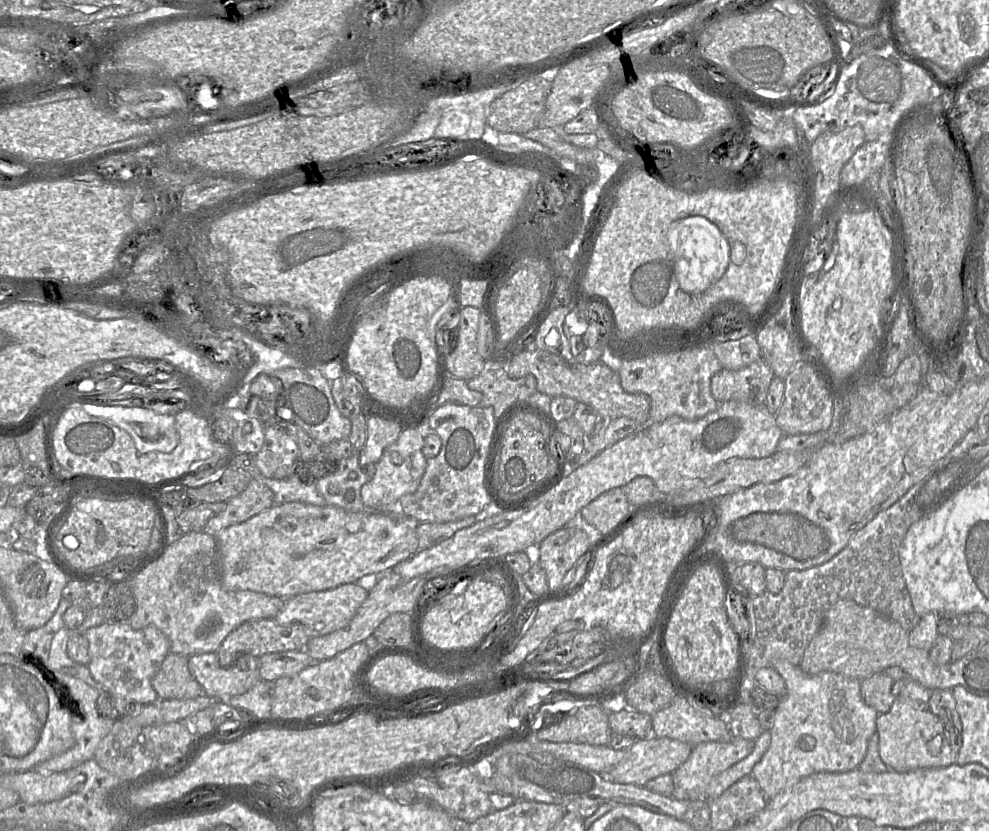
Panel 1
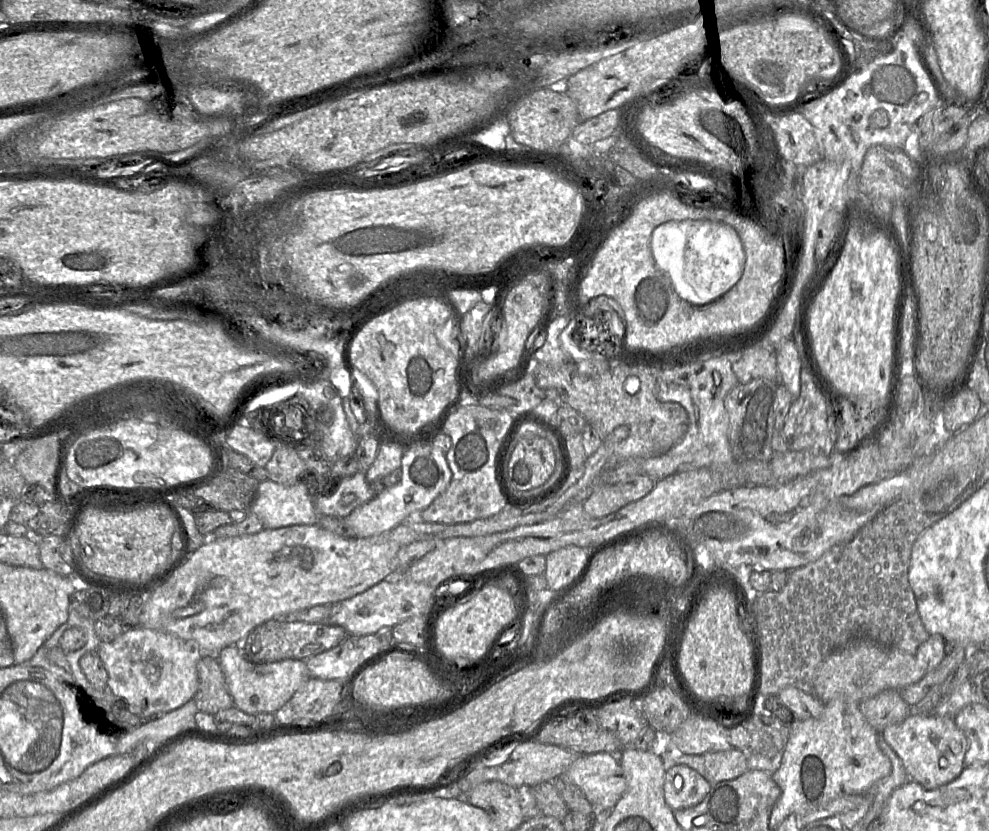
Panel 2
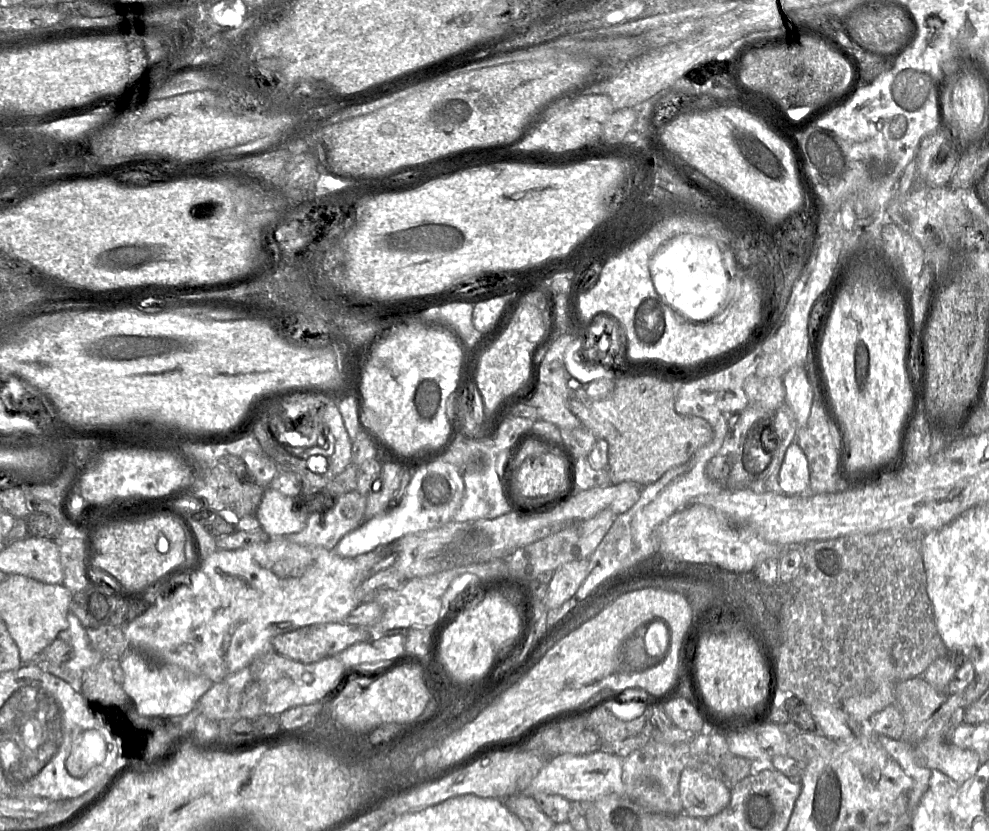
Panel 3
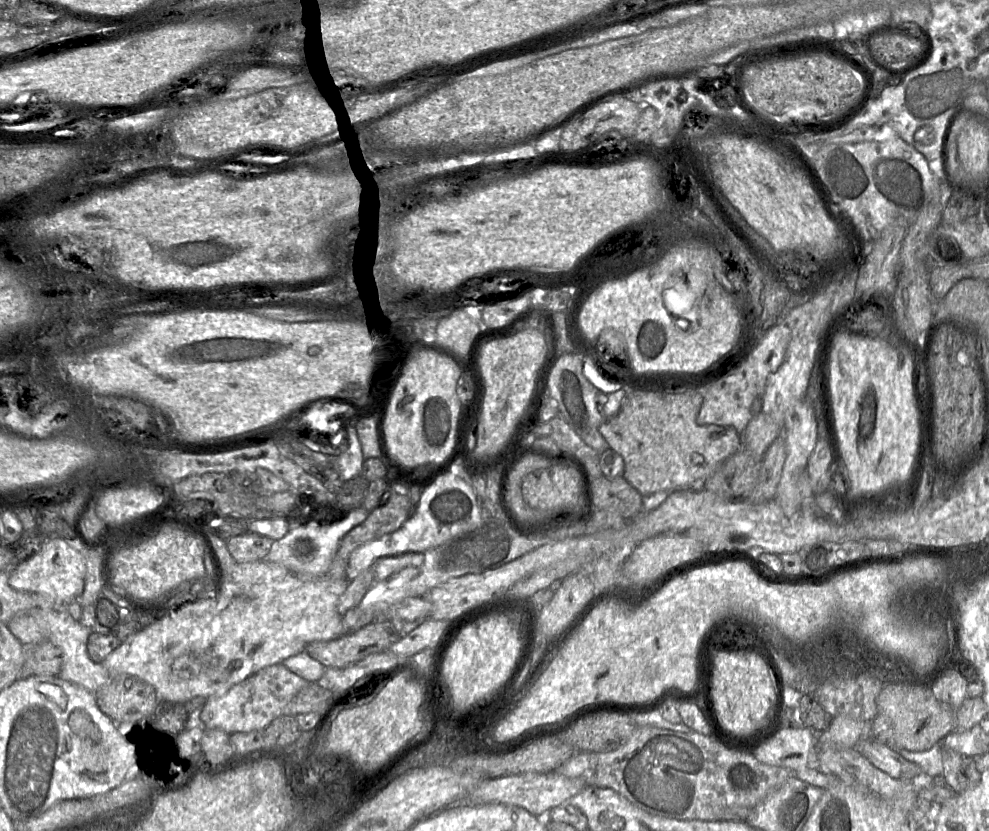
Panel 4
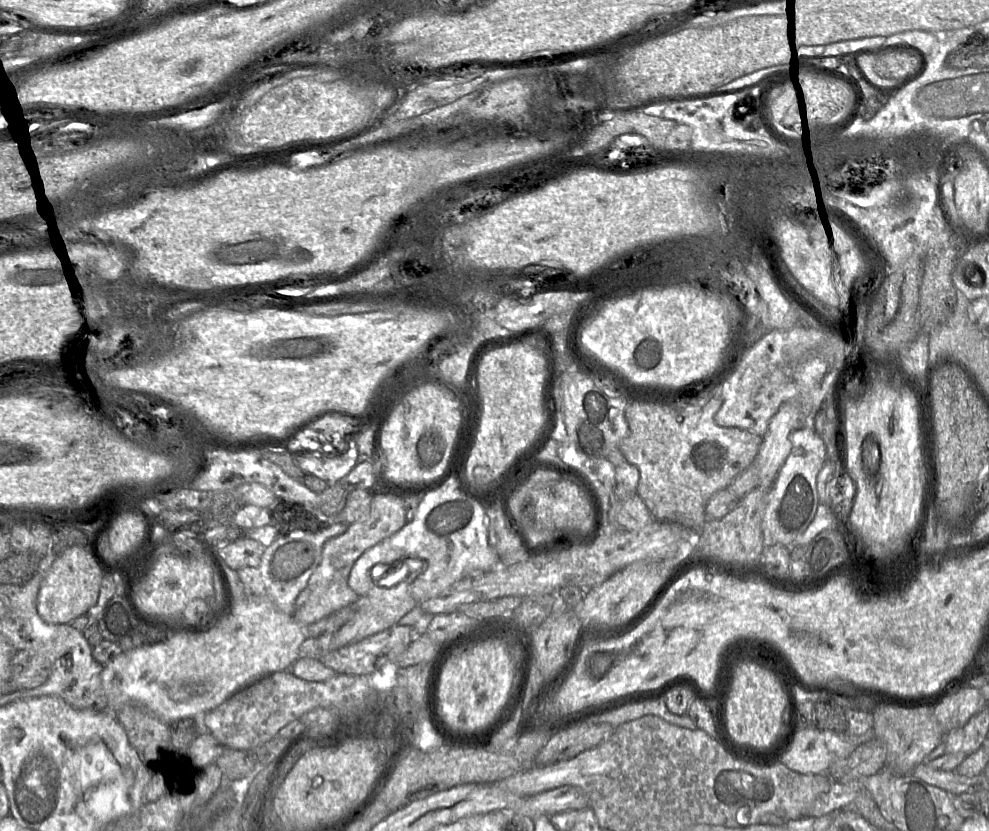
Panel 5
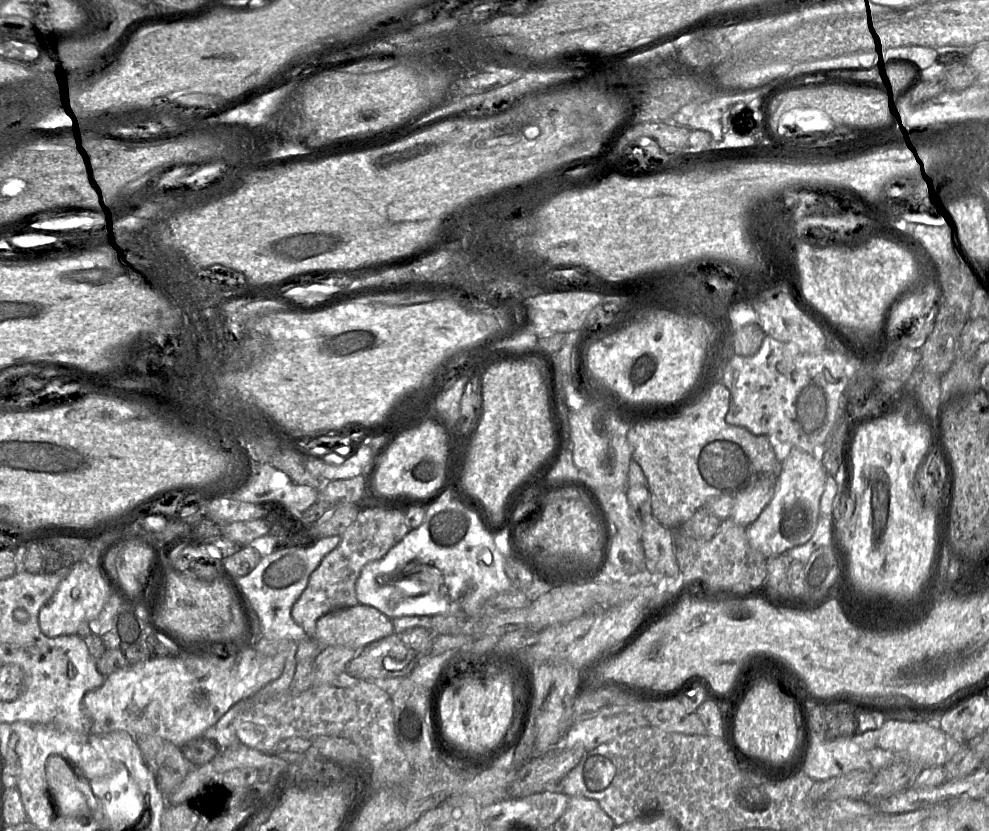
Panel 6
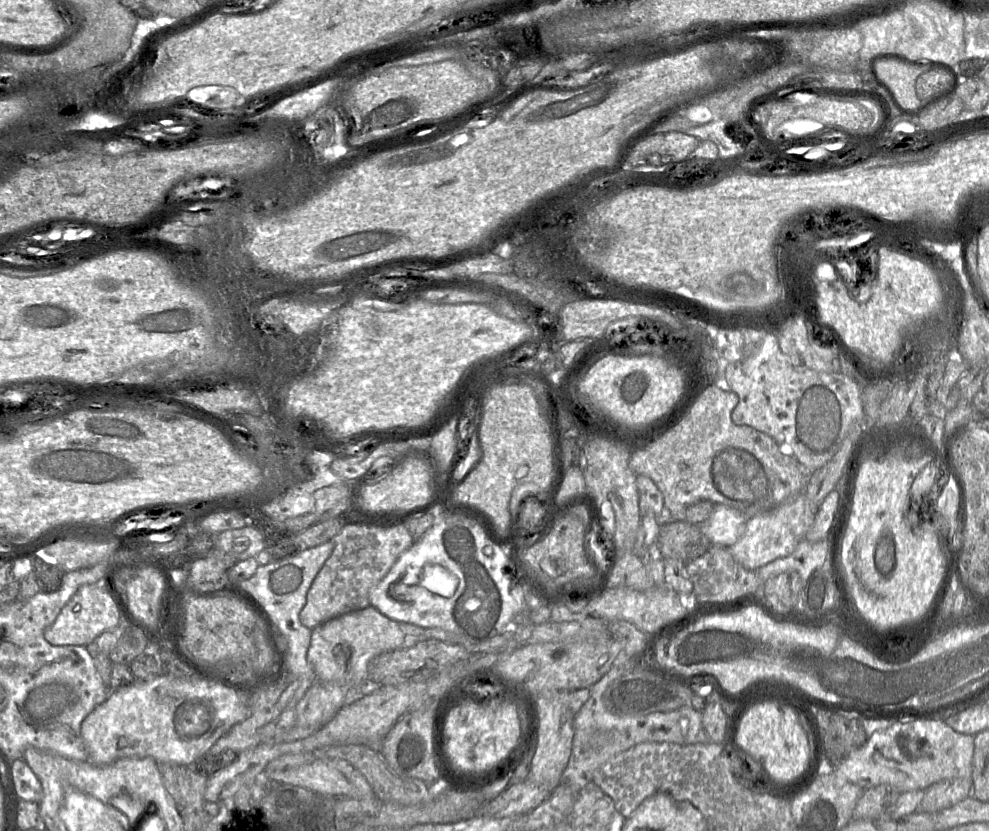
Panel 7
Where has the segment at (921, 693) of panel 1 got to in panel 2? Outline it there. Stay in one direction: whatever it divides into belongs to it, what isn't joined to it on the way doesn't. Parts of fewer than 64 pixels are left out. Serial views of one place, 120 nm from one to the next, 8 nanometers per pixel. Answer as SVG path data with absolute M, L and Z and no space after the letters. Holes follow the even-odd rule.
M912 712L903 721L882 731L885 742L901 759L908 779L927 789L938 788L956 779L965 768L968 740L954 722L954 717Z

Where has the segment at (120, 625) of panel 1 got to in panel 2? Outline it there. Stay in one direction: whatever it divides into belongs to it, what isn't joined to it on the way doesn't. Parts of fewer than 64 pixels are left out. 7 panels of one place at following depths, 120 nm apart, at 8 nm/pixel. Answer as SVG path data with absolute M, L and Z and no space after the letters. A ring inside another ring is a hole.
M135 626L128 628L111 642L100 641L97 651L108 673L107 686L140 718L156 718L175 710L192 700L198 690L197 664L201 659L201 651L193 640L186 640L163 630Z

